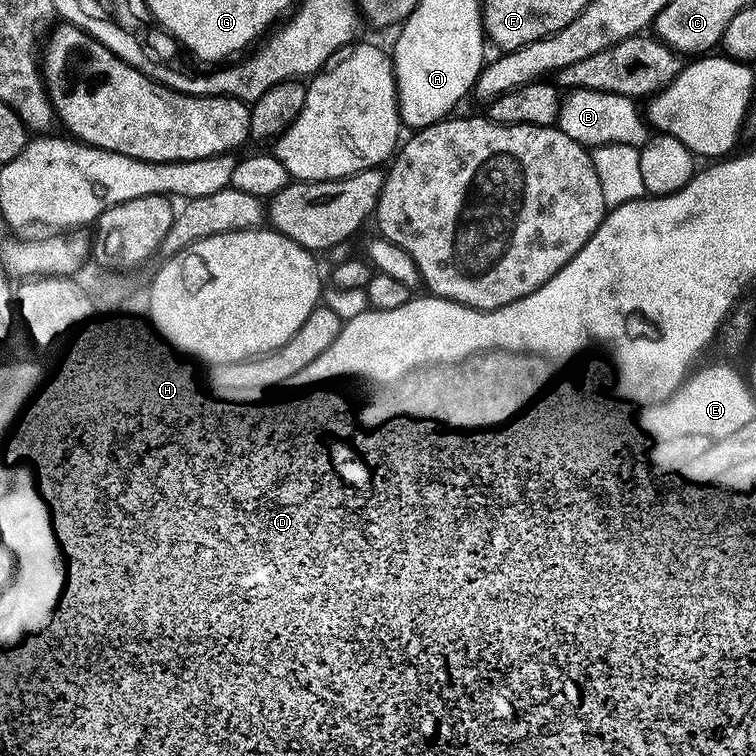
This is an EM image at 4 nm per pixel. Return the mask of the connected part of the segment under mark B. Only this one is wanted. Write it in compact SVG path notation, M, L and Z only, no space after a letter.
M575 89L561 105L558 127L568 137L587 148L618 144L641 149L650 139L650 128L637 106L635 99L616 93Z

